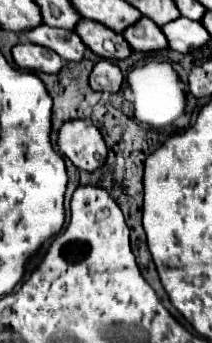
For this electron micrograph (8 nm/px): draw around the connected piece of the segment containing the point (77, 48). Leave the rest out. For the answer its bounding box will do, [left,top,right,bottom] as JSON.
[22,24,86,60]

